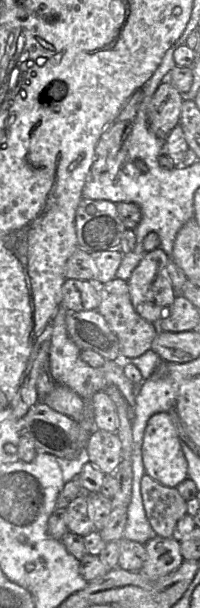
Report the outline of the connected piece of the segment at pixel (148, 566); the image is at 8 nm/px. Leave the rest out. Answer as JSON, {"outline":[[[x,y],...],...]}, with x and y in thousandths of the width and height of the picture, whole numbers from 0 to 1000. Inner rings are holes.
{"outline":[[[780,882],[725,895],[735,918],[695,938],[750,954],[785,954],[880,938],[920,918],[900,906],[900,890],[865,883]]]}

